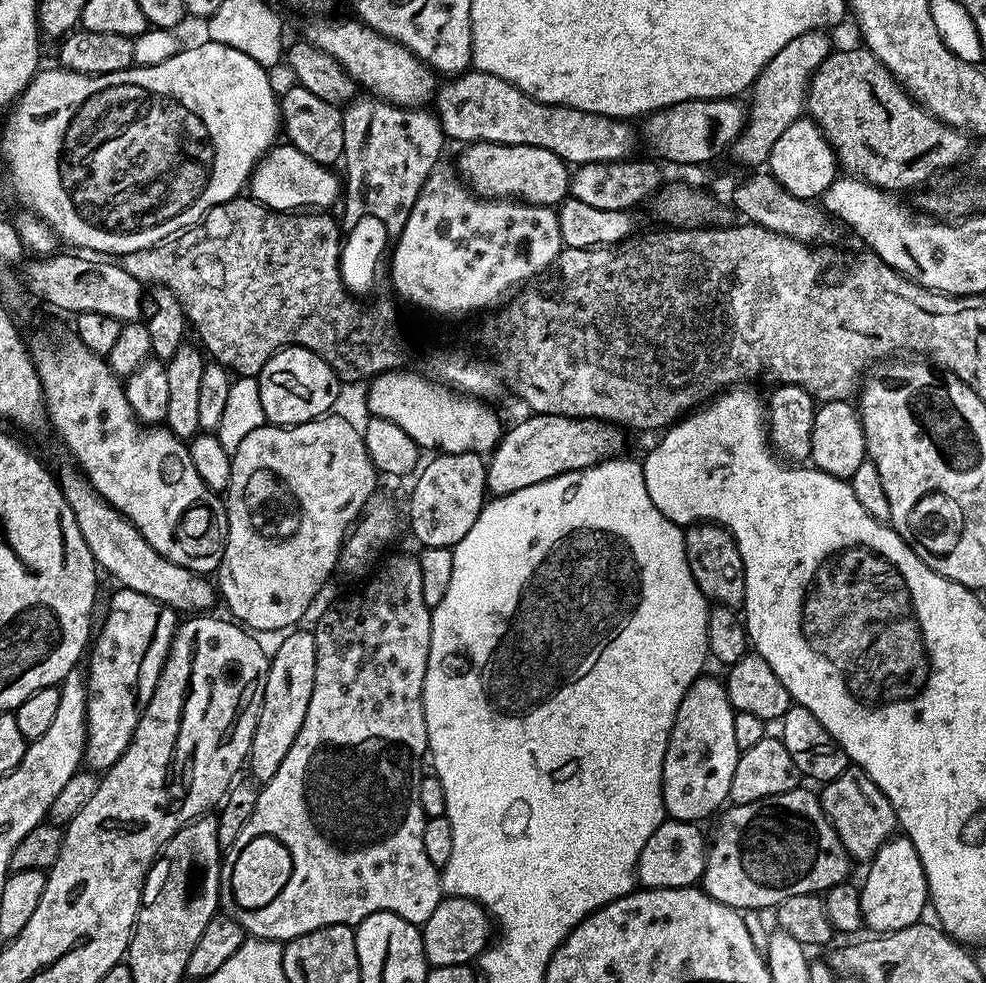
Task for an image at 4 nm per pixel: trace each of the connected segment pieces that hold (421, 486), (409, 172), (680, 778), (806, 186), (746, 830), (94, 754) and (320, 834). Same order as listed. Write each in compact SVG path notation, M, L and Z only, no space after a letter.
M440 452L426 464L419 469L412 497L408 500L408 524L416 535L417 545L453 549L466 538L470 526L478 522L478 514L484 508L489 495L488 466L485 457L478 452Z
M364 94L353 99L343 109L344 113L344 155L342 165L342 224L349 229L358 218L374 215L389 226L402 226L410 218L418 194L424 188L426 178L441 163L440 151L446 145L444 131L440 128L440 118L435 111L424 106L401 107L372 94Z
M701 674L686 690L668 736L664 755L664 811L674 820L700 822L703 816L725 807L730 778L734 778L734 766L738 766L742 751L738 742L734 742L737 710L732 707L725 685L708 675Z
M811 118L796 120L782 133L782 138L774 142L774 150L770 150L766 168L774 179L790 190L790 194L794 194L794 198L803 200L815 201L823 197L824 191L838 178L836 152L832 149L832 143Z
M807 786L795 788L786 794L774 794L758 802L732 804L727 810L721 811L719 816L720 821L717 822L712 836L710 832L702 891L726 906L737 910L772 910L777 904L786 902L786 898L793 894L823 894L829 888L849 879L848 871L854 867L854 861L846 846L842 846L834 826L826 818L819 795L815 791L811 792Z
M117 587L115 591L108 600L108 613L104 616L104 625L101 628L99 625L90 655L87 657L88 737L84 743L83 763L97 774L107 772L110 766L114 766L114 762L118 762L118 758L122 758L126 746L130 746L130 738L158 686L160 671L166 662L178 627L178 614L173 608L167 608L162 602L146 594L138 594L138 590Z
M415 555L392 556L382 564L371 573L372 581L361 592L356 592L353 596L338 601L333 608L326 609L321 614L320 621L314 625L318 658L314 670L314 694L310 694L306 722L302 722L302 730L298 730L294 746L290 746L286 758L282 758L278 774L263 781L254 814L246 818L246 826L238 830L238 838L234 838L234 842L223 853L220 865L220 903L223 911L240 923L249 937L287 942L331 924L358 925L375 912L393 912L398 914L398 918L406 918L406 922L423 926L430 914L434 914L434 906L438 906L442 899L441 873L434 866L434 862L426 858L426 846L422 846L422 830L426 817L419 801L422 777L420 763L423 760L425 763L428 752L424 679L430 654L432 609L426 606L426 598L422 598L422 570Z

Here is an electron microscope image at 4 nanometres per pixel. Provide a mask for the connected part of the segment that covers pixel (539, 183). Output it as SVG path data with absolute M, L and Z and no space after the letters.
M472 142L461 154L460 160L464 163L463 175L467 183L481 197L484 198L515 198L529 204L547 204L559 206L564 203L570 192L570 168L558 154L550 154L550 150L542 150L542 146L510 146L509 144L495 144L494 142Z

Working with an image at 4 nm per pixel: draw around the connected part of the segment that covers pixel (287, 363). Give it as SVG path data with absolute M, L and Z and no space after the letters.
M295 346L275 352L266 366L262 366L258 379L265 421L281 426L305 424L331 413L342 383L334 369L318 354Z

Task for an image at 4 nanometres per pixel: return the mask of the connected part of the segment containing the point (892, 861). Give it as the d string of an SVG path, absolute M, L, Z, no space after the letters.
M903 834L893 835L892 839L887 840L878 850L878 854L872 857L867 865L868 873L864 876L864 884L859 885L860 905L862 906L862 914L864 915L864 928L876 934L885 932L897 932L911 924L921 923L920 916L930 904L928 895L928 883L926 882L926 874L922 870L922 862L918 858L918 850L914 850L914 842L910 842L908 837Z

